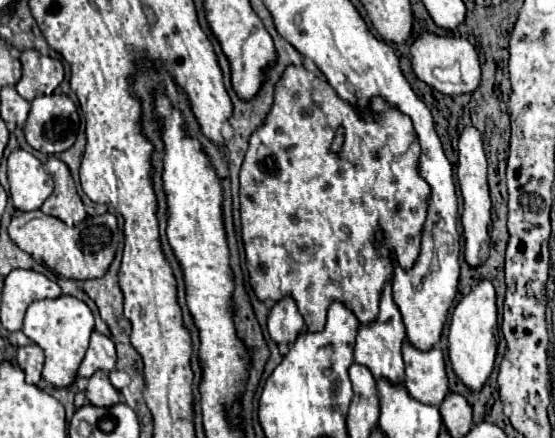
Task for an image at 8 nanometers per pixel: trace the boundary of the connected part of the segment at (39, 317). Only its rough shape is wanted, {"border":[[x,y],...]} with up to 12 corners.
{"border":[[82,300],[30,304],[22,332],[44,350],[42,378],[70,388],[94,316]]}

